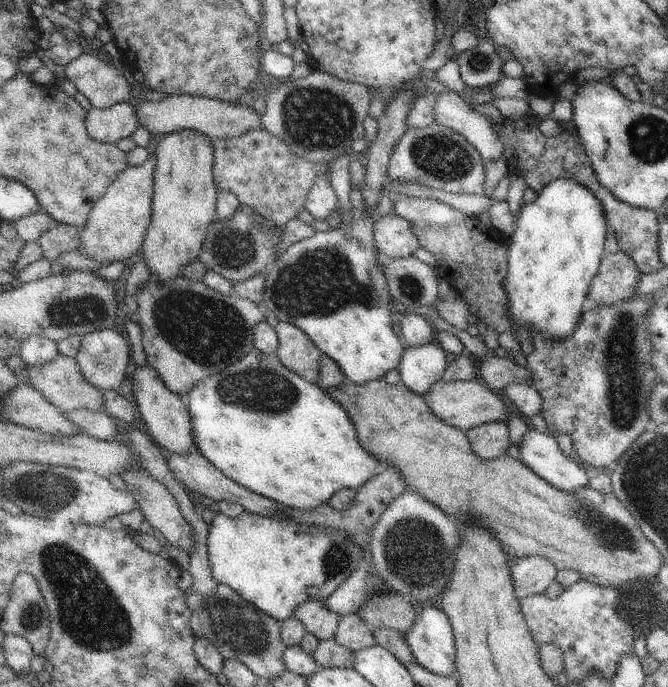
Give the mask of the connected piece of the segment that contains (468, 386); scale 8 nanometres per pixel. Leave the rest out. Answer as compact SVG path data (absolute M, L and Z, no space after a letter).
M475 376L468 381L450 380L450 382L444 382L441 377L432 384L432 388L426 394L422 394L422 398L432 414L436 414L444 424L458 428L462 432L496 420L508 422L508 412L506 412L508 409L501 401L498 392L492 391L483 380Z

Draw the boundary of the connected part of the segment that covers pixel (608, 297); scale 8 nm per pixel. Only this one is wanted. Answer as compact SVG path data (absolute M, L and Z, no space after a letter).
M625 251L604 256L590 285L589 296L597 306L614 306L636 297L642 274Z

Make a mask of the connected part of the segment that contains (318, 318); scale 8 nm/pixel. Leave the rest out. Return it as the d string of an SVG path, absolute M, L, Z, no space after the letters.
M360 191L350 193L352 208L340 212L329 230L314 232L312 237L294 243L268 268L262 305L265 311L273 312L279 322L293 324L305 332L323 354L336 360L350 382L368 384L397 369L405 350L392 329L392 319L396 316L392 310L394 299L384 274L388 259L376 248L374 240L374 226L379 217L374 212L370 216Z

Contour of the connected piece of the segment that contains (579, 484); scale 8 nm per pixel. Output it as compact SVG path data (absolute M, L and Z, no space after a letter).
M528 430L522 436L518 448L521 454L518 460L561 491L577 492L588 486L586 468L560 450L560 444L556 442L554 434Z

